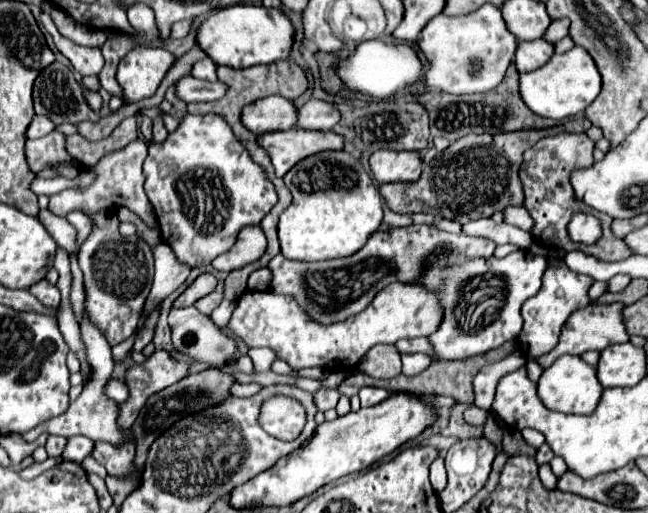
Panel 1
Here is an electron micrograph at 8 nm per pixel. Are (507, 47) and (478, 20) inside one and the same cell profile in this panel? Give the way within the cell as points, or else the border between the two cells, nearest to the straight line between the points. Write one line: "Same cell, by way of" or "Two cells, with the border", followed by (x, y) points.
Same cell, by way of (491, 43)

